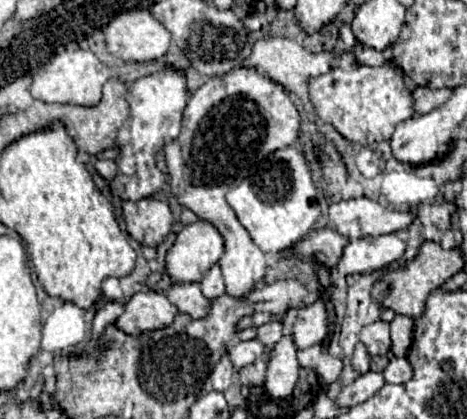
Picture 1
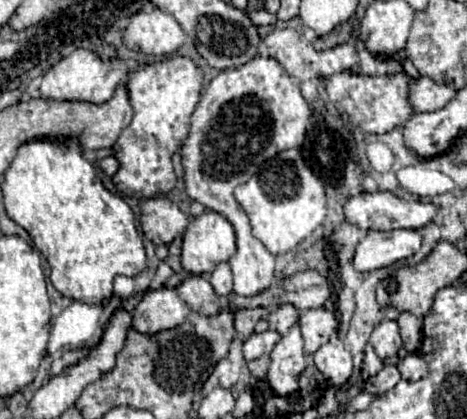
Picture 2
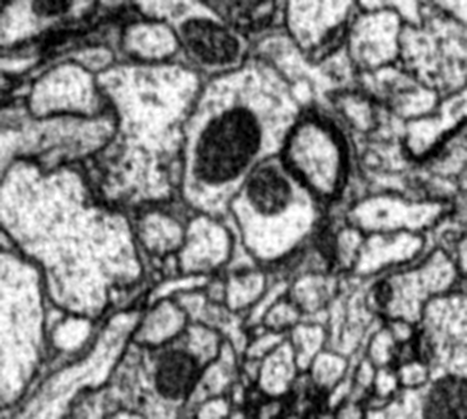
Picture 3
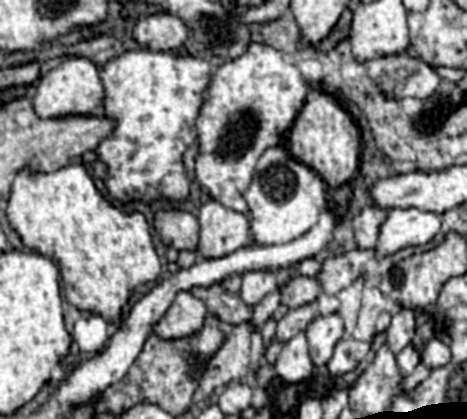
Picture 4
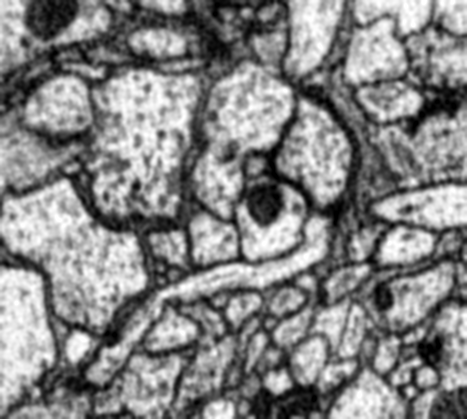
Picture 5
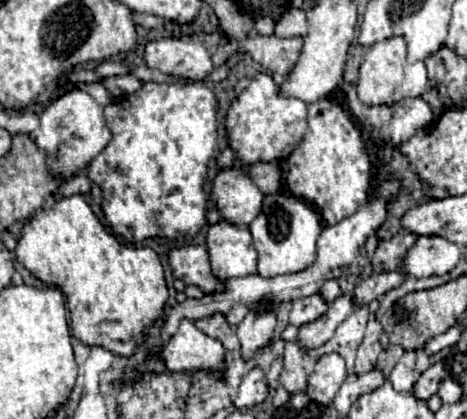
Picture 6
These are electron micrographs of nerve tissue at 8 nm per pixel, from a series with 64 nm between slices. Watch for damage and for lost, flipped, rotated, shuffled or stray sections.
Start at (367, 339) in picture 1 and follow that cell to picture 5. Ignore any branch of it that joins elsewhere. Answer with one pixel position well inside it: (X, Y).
(387, 356)

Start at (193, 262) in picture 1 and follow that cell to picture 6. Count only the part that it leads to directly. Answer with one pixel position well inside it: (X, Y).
(231, 252)

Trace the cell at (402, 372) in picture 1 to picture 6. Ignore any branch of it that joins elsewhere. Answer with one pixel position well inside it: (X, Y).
(451, 393)

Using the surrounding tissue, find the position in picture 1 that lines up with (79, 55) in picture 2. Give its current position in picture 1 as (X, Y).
(69, 62)

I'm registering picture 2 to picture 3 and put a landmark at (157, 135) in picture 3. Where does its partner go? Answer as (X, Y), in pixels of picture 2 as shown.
(166, 129)

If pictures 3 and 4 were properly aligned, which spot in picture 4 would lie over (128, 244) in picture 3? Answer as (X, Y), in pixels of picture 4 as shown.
(141, 234)

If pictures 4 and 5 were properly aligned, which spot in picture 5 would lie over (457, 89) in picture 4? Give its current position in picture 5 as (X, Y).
(449, 109)

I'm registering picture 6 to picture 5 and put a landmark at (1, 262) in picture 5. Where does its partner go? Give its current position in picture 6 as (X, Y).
(17, 275)

